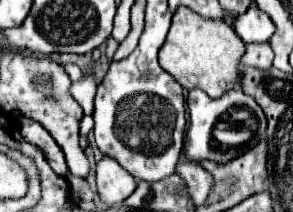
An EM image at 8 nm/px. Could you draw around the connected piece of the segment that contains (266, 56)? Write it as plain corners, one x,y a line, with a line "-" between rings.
249,44
241,62
245,66
253,66
253,68
259,68
259,70
271,70
273,50
271,50
269,44

